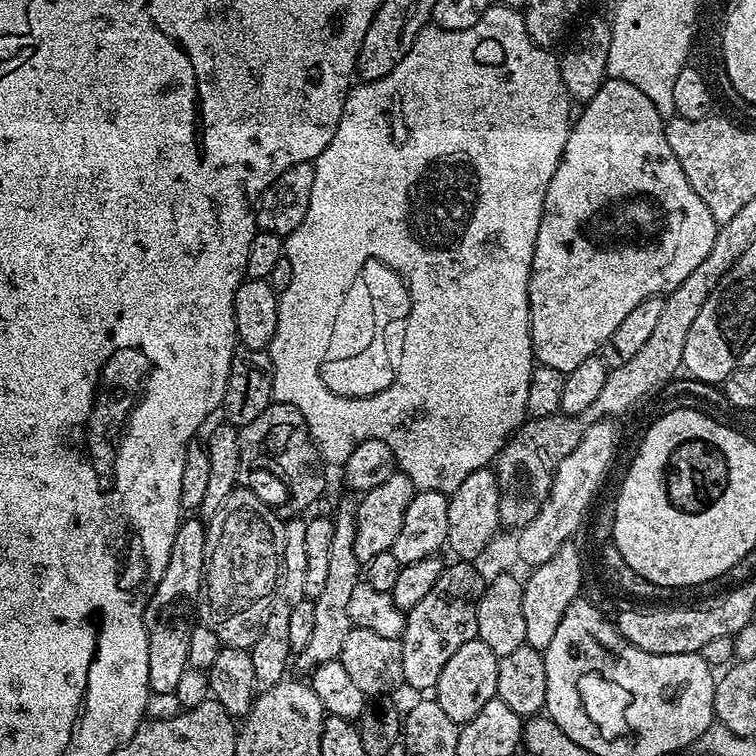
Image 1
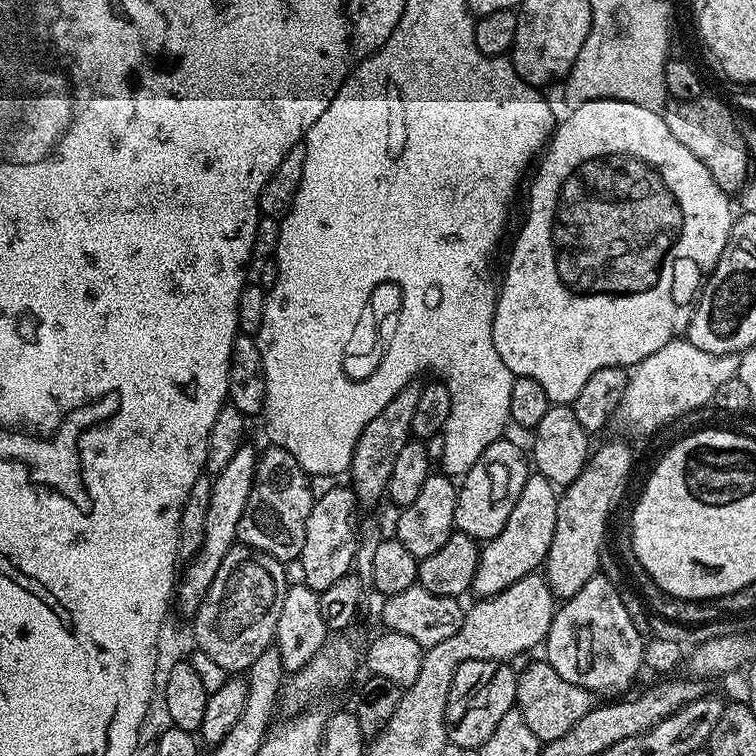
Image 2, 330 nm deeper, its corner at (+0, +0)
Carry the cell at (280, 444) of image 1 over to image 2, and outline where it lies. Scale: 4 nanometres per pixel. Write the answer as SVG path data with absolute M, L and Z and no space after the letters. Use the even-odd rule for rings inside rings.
M268 446L265 452L259 453L256 462L256 480L252 483L248 510L246 513L246 543L250 548L257 548L260 552L270 554L281 562L299 561L302 542L306 542L306 518L310 518L314 499L309 488L309 475L294 462L294 454L275 446Z

